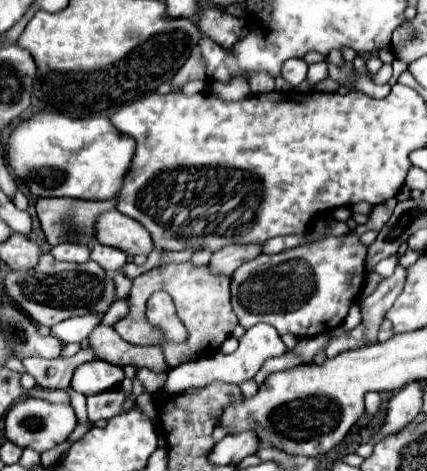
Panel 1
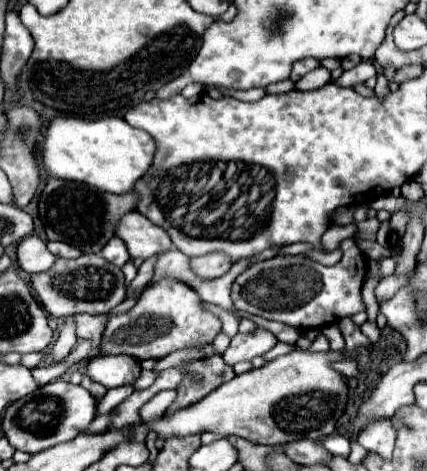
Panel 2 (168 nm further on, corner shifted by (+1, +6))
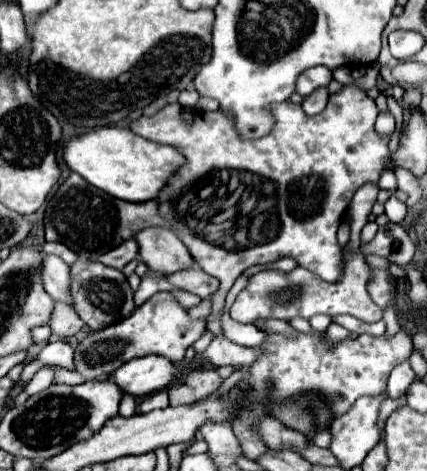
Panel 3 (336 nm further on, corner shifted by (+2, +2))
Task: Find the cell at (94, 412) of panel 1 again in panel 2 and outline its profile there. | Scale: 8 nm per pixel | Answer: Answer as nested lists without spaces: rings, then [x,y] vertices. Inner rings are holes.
[[[83,376],[83,382],[81,382],[81,386],[85,386],[95,398],[103,398],[105,396],[105,392],[107,392],[107,388],[105,386],[101,386],[101,384],[97,384],[97,382],[93,382],[91,378],[87,378],[87,376]]]

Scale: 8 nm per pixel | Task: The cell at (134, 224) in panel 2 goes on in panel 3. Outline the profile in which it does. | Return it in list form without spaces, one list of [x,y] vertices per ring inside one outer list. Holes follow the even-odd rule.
[[[148,228],[136,232],[138,256],[152,270],[160,274],[172,274],[194,266],[188,248],[168,228]]]

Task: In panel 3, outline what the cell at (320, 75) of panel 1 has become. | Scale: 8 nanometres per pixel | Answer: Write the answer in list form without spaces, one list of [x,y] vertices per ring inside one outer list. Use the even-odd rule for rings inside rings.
[[[322,86],[320,90],[314,90],[312,94],[308,94],[306,98],[304,98],[304,102],[302,102],[302,108],[304,108],[304,112],[308,114],[308,116],[314,116],[314,114],[320,114],[322,110],[324,110],[324,106],[326,106],[326,102],[328,102],[328,88],[326,86]]]

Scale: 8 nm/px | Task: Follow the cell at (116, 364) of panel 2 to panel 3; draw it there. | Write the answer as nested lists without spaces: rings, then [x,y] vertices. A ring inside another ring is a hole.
[[[144,356],[128,360],[120,370],[114,370],[108,380],[118,384],[122,392],[146,396],[170,386],[180,376],[180,370],[162,356]]]

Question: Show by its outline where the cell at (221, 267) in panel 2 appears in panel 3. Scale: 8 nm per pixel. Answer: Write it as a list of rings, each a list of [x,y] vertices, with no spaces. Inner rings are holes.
[[[192,266],[192,268],[188,268],[188,270],[180,270],[180,272],[176,272],[176,274],[170,274],[168,280],[170,280],[174,286],[178,286],[178,288],[182,288],[182,290],[186,290],[186,292],[192,292],[192,294],[196,294],[196,296],[200,296],[200,298],[208,298],[208,296],[212,296],[212,294],[218,290],[216,278],[204,274],[204,272],[202,272],[200,268],[196,268],[196,266]]]

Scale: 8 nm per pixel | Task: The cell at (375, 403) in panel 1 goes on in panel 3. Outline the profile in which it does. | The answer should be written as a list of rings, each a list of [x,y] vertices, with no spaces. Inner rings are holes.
[[[228,314],[222,316],[222,326],[224,336],[242,346],[262,346],[264,340],[268,338],[268,332],[258,330],[254,324],[238,324]]]

